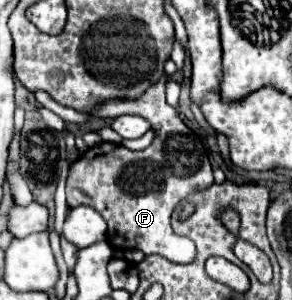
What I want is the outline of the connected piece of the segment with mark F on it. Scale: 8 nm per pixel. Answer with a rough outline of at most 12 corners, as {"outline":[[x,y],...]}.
{"outline":[[159,83],[97,111],[143,115],[143,151],[69,167],[67,203],[107,219],[115,249],[191,263],[181,199],[213,183],[201,139]]}

